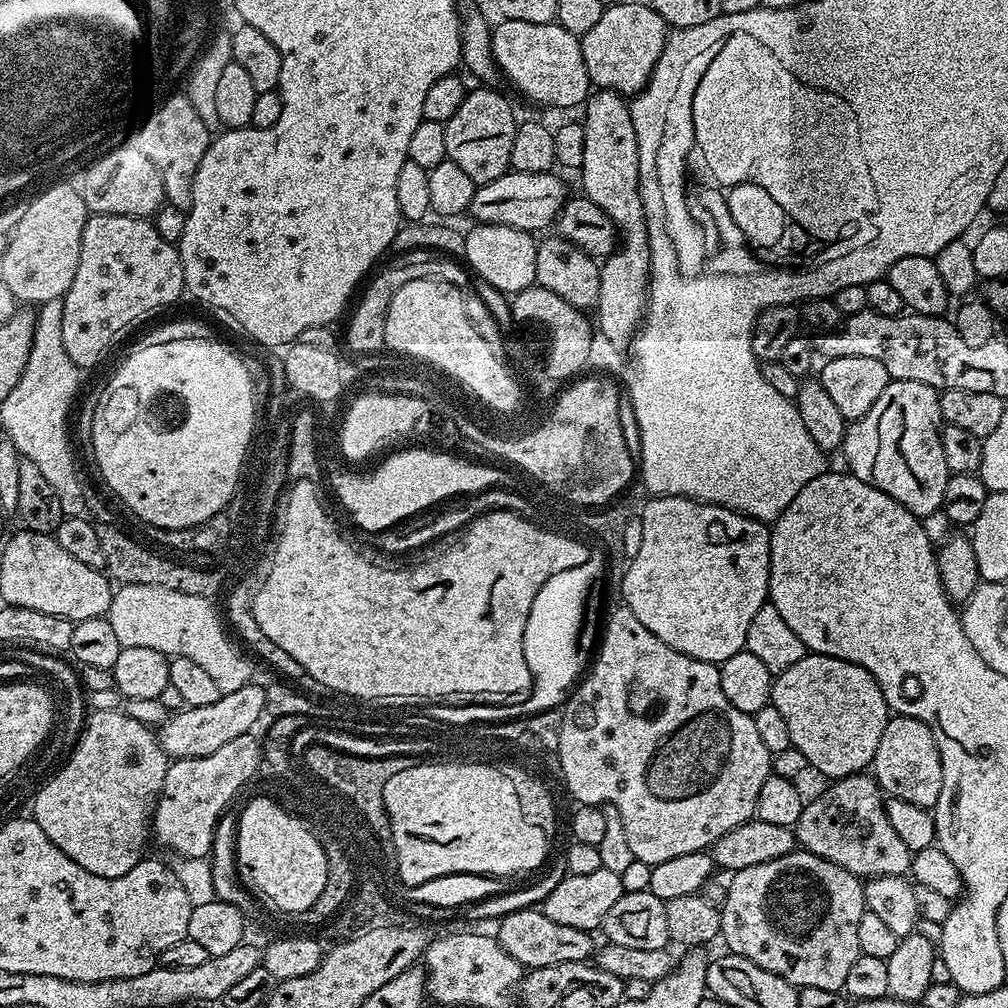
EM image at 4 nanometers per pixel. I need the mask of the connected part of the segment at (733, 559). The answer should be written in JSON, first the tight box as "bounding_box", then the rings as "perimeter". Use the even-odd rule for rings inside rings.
{"bounding_box":[619,496,772,666],"perimeter":[[[658,496],[649,499],[645,506],[644,513],[640,516],[640,549],[632,556],[624,577],[619,577],[620,592],[623,596],[623,607],[631,609],[634,618],[650,630],[666,646],[686,654],[690,658],[698,658],[702,662],[710,662],[717,666],[723,664],[726,658],[734,658],[734,654],[745,651],[746,630],[750,630],[750,622],[754,614],[768,600],[768,575],[770,574],[770,546],[772,545],[772,533],[769,525],[762,520],[755,520],[749,516],[743,516],[729,508],[723,508],[717,504],[701,504],[699,500],[691,500],[685,496]]]}

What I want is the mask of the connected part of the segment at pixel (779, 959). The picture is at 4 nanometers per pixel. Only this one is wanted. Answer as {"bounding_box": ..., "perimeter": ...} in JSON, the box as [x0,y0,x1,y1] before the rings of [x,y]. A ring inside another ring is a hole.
{"bounding_box":[720,850,866,992],"perimeter":[[[797,850],[758,866],[746,866],[746,870],[731,873],[729,880],[732,881],[720,908],[720,936],[728,943],[731,955],[746,958],[762,966],[762,970],[786,978],[797,989],[817,987],[834,992],[843,989],[846,973],[861,955],[858,922],[866,909],[860,877],[818,854]]]}

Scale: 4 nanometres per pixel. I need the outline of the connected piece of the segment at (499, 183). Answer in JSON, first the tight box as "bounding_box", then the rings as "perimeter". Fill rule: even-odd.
{"bounding_box":[470,171,570,234],"perimeter":[[[506,171],[498,178],[494,178],[494,182],[477,187],[472,199],[470,216],[473,216],[473,221],[482,224],[514,226],[518,230],[533,234],[540,234],[543,228],[551,229],[560,215],[565,200],[570,196],[567,186],[556,175],[555,171]]]}

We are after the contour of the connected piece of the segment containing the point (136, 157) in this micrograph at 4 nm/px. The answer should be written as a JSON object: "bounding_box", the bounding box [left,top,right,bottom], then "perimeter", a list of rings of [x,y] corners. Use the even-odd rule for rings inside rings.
{"bounding_box":[78,146,165,217],"perimeter":[[[119,146],[103,153],[84,172],[84,181],[78,184],[80,197],[86,202],[89,213],[102,216],[155,217],[165,207],[162,174],[158,174],[154,162],[135,146]]]}

